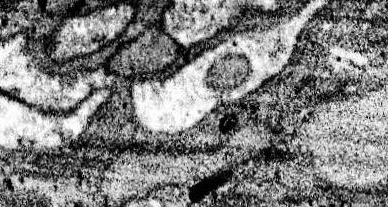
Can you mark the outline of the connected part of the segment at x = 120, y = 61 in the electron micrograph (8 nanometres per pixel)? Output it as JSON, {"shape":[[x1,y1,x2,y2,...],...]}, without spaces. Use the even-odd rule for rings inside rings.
{"shape":[[152,25,140,37,122,45,108,61,110,71,116,75,138,75,158,73,172,65,178,57,180,47,168,37,160,25]]}

